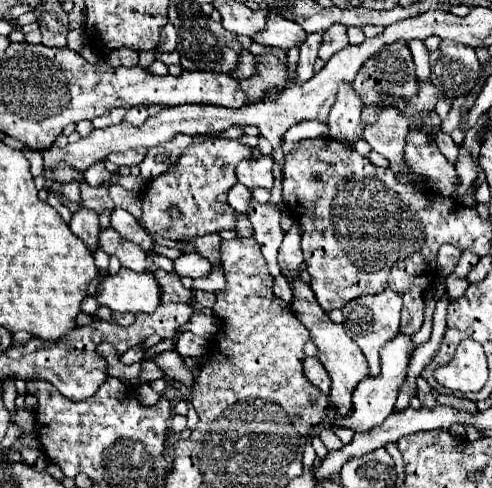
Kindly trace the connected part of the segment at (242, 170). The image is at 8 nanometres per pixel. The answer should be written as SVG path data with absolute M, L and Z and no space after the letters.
M250 152L248 158L244 158L238 166L236 166L236 176L238 182L244 184L246 188L256 188L262 186L266 190L272 190L274 184L274 176L272 176L272 164L274 164L274 156L264 156L264 154L254 154Z

